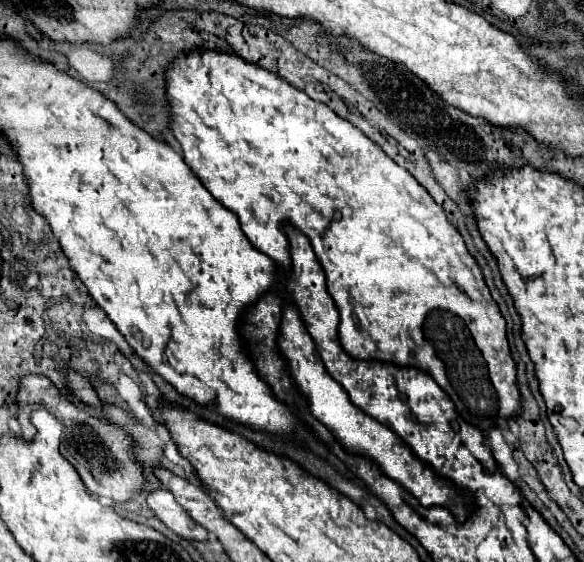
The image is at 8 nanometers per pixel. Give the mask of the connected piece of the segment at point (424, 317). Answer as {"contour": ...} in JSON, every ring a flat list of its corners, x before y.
{"contour":[[190,50,182,56,174,58,164,72,166,80,166,96,168,96,168,114,170,114,170,126,174,138,180,142,184,152,184,162,190,166,190,170,200,178,204,188,228,210,232,210,238,220,242,222,242,232,248,236,248,240,264,254,268,254,278,266,284,270,290,268,290,252,288,252,288,238,284,234,284,224,290,222,300,232,304,232,310,238,310,244,324,268,328,292,332,300,336,302,336,308,340,312,340,344,342,348,360,360,380,360,380,362,392,362,396,366,414,366,420,368,438,382,438,386,452,398,458,412,464,420,470,424,476,424,480,430,490,432,496,426,506,424,508,416,514,416,520,410,520,392,516,386,516,364,510,356,510,346,506,338,506,326,504,318,500,316,500,310,496,302,490,296,490,290,482,278,482,270,476,264,476,260,468,254,466,244,458,230,446,220,444,210,426,194,418,182,410,176,408,170,398,166,390,156,382,152,378,144,374,144,370,138,366,138,356,126,350,126,348,120,336,116,328,106,314,102,310,96,306,96,302,90,290,86,286,80,278,78,276,74,254,66,246,62,240,56,214,52,214,50]]}

